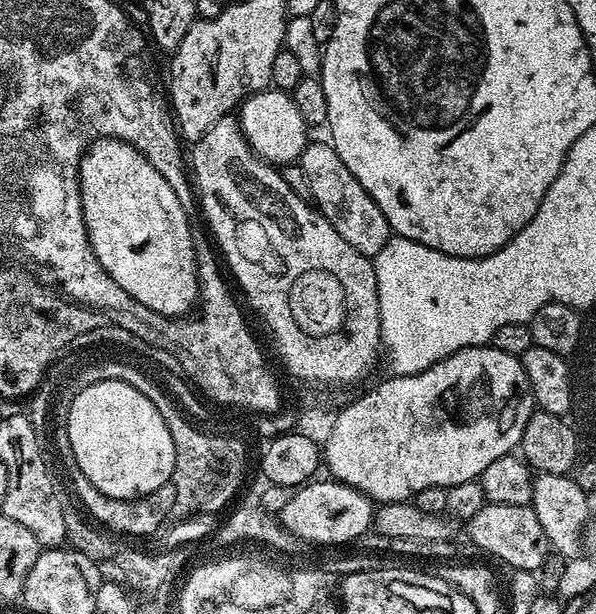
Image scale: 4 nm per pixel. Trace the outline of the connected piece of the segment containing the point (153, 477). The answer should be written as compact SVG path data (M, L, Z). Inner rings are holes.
M107 381L102 387L96 387L80 399L75 410L69 414L69 453L77 459L77 468L84 477L105 495L113 499L134 499L144 497L157 487L166 485L171 480L175 469L175 448L173 435L161 419L161 411L137 387L129 387L124 381Z

